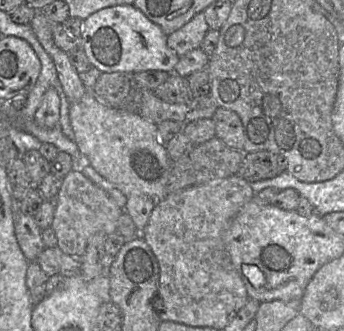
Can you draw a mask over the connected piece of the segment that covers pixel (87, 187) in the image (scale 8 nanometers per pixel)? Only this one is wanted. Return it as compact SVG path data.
M77 168L65 175L57 197L58 204L51 226L57 236L57 247L62 252L82 257L90 238L95 233L103 231L110 235L117 232L117 222L124 209L119 207L104 189L92 182Z

